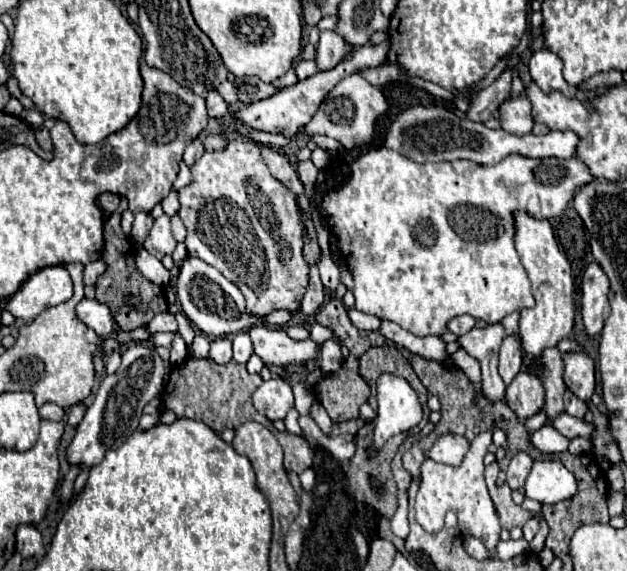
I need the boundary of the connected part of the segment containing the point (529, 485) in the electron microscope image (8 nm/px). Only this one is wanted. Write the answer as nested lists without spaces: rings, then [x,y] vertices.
[[[553,459],[535,461],[525,483],[525,497],[547,505],[565,501],[575,491],[577,491],[577,483],[573,473],[567,471],[563,463]]]

